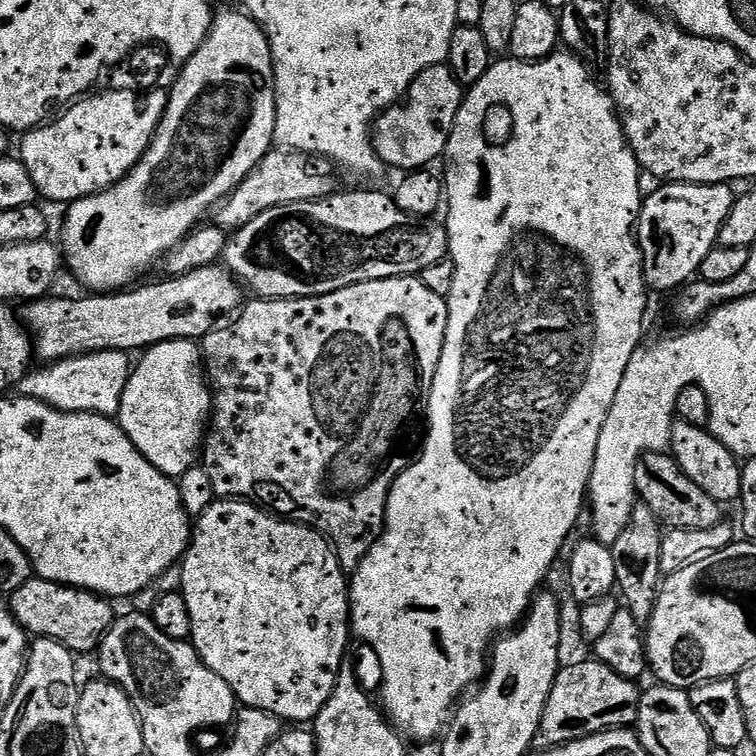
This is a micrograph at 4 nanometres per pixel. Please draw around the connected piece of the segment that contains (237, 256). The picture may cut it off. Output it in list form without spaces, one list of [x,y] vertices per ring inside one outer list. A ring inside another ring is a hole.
[[[337,190],[330,196],[274,206],[258,214],[227,237],[222,260],[237,281],[244,286],[249,284],[257,297],[291,298],[324,296],[336,288],[357,284],[359,280],[382,280],[389,269],[394,270],[397,276],[407,276],[416,270],[412,268],[429,268],[448,255],[448,229],[441,221],[439,224],[436,218],[421,218],[402,211],[389,193],[387,196],[384,192]],[[264,272],[268,276],[280,273],[276,281],[264,280]]]

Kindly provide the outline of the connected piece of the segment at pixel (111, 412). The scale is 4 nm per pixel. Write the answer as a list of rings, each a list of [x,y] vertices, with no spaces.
[[[124,350],[110,352],[87,352],[84,356],[69,356],[67,360],[58,360],[44,366],[41,372],[29,371],[18,385],[21,396],[32,396],[36,400],[45,400],[50,407],[63,412],[93,412],[99,416],[116,418],[120,415],[122,394],[128,385],[130,375],[129,353]]]

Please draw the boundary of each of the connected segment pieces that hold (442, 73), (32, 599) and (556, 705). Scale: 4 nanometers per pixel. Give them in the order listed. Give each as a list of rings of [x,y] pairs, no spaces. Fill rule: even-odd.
[[[447,63],[435,64],[418,73],[402,99],[391,108],[385,108],[382,113],[383,163],[393,164],[396,168],[404,168],[403,170],[420,170],[425,167],[424,159],[436,160],[439,156],[441,159],[445,155],[448,139],[465,95],[465,89]]]
[[[39,578],[27,580],[22,586],[13,588],[10,595],[12,616],[23,625],[25,632],[36,638],[49,636],[72,654],[95,653],[99,649],[100,640],[114,619],[112,604],[111,599],[98,592],[87,592],[84,588],[72,588],[69,584]]]
[[[595,658],[580,660],[569,668],[568,665],[561,667],[556,673],[556,681],[550,690],[550,698],[540,719],[540,724],[546,724],[546,728],[560,724],[560,732],[554,730],[554,734],[536,734],[535,743],[540,746],[552,746],[555,736],[567,741],[572,724],[581,724],[584,730],[607,730],[631,725],[640,707],[642,695],[641,689],[636,689],[636,686],[636,680],[622,678],[622,674],[610,670],[610,666]],[[586,706],[590,706],[590,712],[586,710]]]

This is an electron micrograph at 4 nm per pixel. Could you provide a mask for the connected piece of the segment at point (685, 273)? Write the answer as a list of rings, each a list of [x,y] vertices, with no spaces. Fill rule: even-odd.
[[[664,182],[657,192],[643,197],[638,217],[638,243],[644,259],[644,267],[649,277],[656,276],[656,284],[660,288],[672,288],[675,284],[684,286],[699,273],[702,258],[717,247],[720,231],[726,222],[727,213],[718,207],[720,200],[728,196],[728,188],[723,184],[685,184],[683,182]]]

